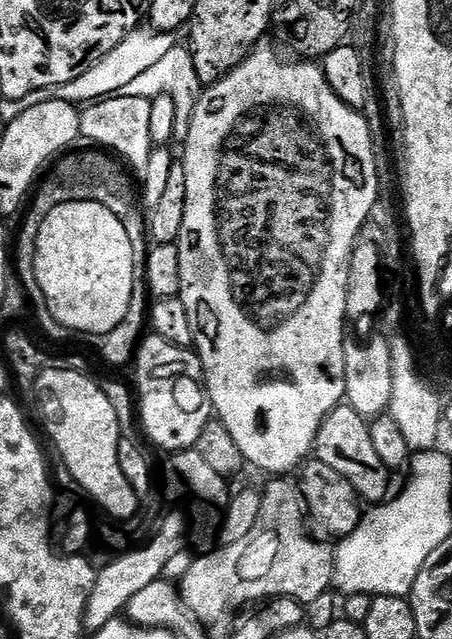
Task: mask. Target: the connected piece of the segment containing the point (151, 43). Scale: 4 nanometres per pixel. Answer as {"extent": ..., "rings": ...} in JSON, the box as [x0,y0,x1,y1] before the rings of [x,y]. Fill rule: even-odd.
{"extent":[21,30,177,108],"rings":[[[136,30],[128,32],[127,36],[109,54],[105,54],[100,60],[88,67],[86,72],[81,74],[81,78],[73,78],[73,82],[65,82],[62,86],[53,86],[45,90],[37,90],[31,96],[26,96],[21,102],[23,108],[32,108],[41,102],[50,100],[64,100],[76,106],[86,106],[94,101],[100,101],[106,97],[112,97],[122,93],[133,78],[138,78],[149,70],[149,66],[154,66],[160,58],[169,54],[169,50],[177,47],[177,40],[170,32],[156,32],[154,30]]]}

